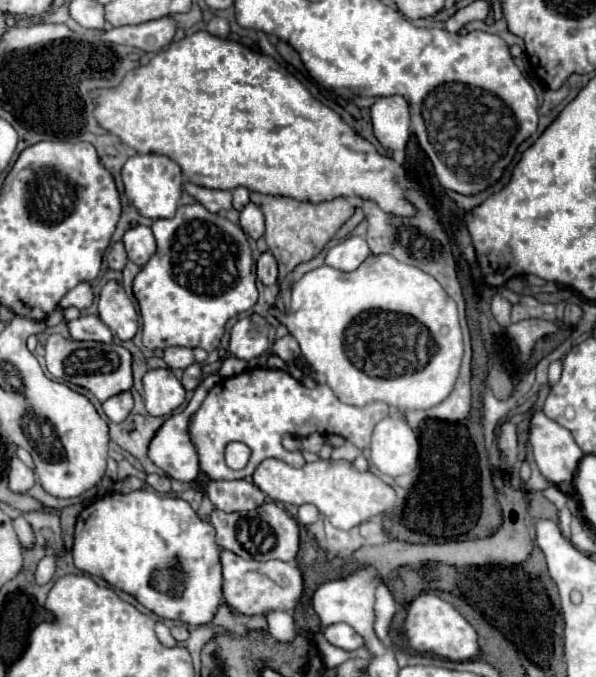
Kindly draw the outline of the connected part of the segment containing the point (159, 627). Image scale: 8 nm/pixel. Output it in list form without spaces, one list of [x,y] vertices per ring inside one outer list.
[[[162,620],[156,622],[156,636],[164,646],[176,646],[176,640],[170,634],[170,626],[166,622],[162,622]]]

